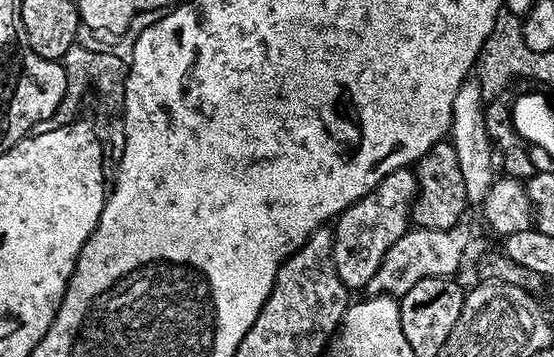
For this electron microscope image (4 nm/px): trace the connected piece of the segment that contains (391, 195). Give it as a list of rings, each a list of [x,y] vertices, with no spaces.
[[[411,169],[395,170],[386,175],[373,190],[361,193],[353,206],[347,206],[335,219],[332,231],[332,259],[338,280],[349,291],[363,291],[370,276],[378,272],[382,256],[410,228],[412,202],[416,198],[416,175]]]

